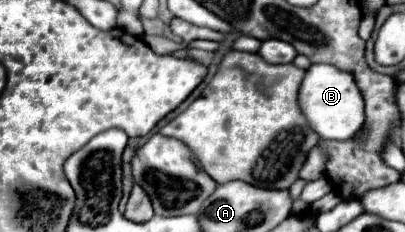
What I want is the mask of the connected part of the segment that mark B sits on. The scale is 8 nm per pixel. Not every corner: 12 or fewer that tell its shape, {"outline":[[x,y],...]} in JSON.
{"outline":[[312,64],[298,106],[320,138],[352,138],[364,122],[354,78]]}

